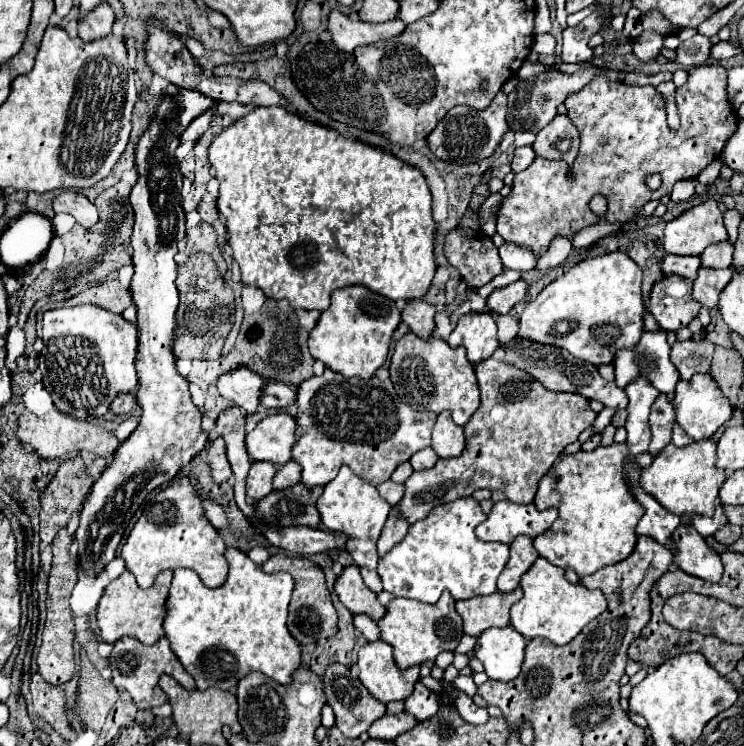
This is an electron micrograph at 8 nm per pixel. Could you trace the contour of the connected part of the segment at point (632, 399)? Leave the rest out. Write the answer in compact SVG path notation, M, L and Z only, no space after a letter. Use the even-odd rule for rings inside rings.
M638 380L634 384L628 384L626 388L628 394L628 420L626 420L626 444L630 450L630 458L648 452L648 444L650 444L650 426L648 426L648 414L650 414L650 406L656 400L658 392L656 388L648 386L648 380Z

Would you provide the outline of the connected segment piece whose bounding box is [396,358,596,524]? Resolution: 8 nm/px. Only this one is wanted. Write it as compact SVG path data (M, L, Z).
M496 358L482 360L474 370L480 384L480 408L464 426L466 448L458 458L440 458L432 468L414 472L404 482L404 496L396 510L408 524L428 516L436 504L470 496L476 488L502 490L510 502L530 504L540 478L558 454L576 442L580 432L596 418L586 398L570 392L550 392L526 372Z

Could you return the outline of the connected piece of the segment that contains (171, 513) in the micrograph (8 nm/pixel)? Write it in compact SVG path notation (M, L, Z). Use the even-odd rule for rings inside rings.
M178 478L172 480L162 492L152 496L144 508L142 516L134 524L126 544L122 546L120 556L126 562L126 568L134 574L140 588L150 588L152 578L160 570L190 568L198 572L206 586L216 588L228 576L228 562L224 558L226 544L214 530L214 526L204 518L204 508L200 496L190 484L190 480Z

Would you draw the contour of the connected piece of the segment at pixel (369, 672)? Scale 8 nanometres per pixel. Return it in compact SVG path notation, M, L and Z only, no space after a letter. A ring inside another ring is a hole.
M368 642L358 652L360 682L372 696L384 704L392 700L404 700L412 694L414 684L420 678L420 668L412 666L400 670L392 660L392 648L382 642Z

